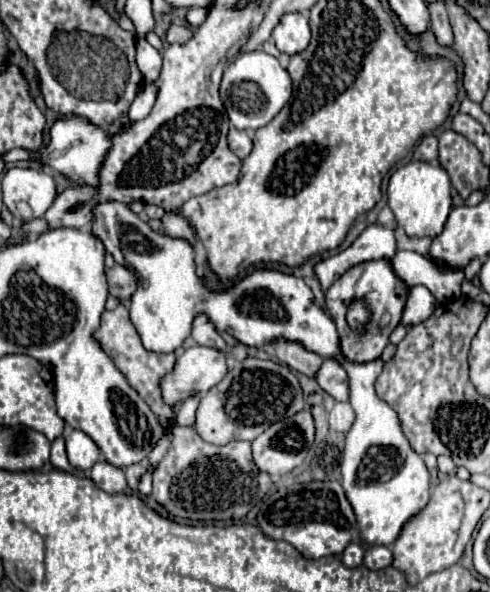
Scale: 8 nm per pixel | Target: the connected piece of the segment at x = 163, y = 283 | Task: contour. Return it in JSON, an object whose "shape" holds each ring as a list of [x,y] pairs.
{"shape":[[[110,202],[94,208],[92,232],[104,242],[116,264],[130,266],[138,274],[138,290],[130,300],[130,320],[142,344],[150,352],[176,352],[190,336],[196,314],[204,312],[218,330],[228,332],[248,348],[262,348],[270,340],[298,340],[308,352],[342,362],[340,336],[334,318],[316,304],[314,292],[302,278],[274,270],[256,270],[224,292],[210,292],[196,276],[194,248],[186,240],[152,232],[126,204]]]}

